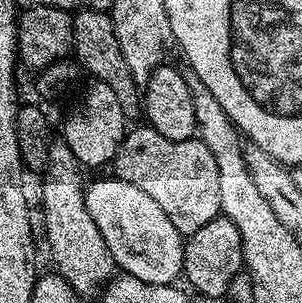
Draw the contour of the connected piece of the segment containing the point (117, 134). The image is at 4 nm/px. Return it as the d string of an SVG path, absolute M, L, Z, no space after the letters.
M95 78L87 81L89 84L80 92L80 97L76 100L76 105L68 112L68 117L64 120L64 133L62 139L66 146L78 158L78 162L85 169L100 168L111 165L116 157L118 146L122 143L126 135L126 118L122 114L122 106L118 103L118 98L106 82Z

